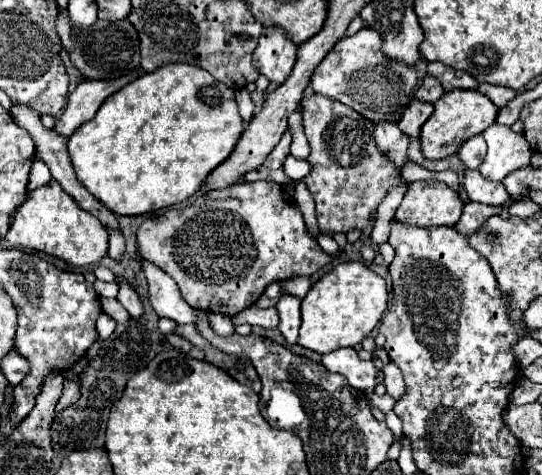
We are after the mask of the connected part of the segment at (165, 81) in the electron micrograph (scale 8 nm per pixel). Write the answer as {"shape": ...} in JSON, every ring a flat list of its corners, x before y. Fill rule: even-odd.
{"shape":[[187,63,161,65,127,83,121,91,105,99,95,119,85,123,69,139,69,153,77,179,117,215,143,215,191,197,205,177,223,163,243,133,233,89,215,81,209,71]]}

